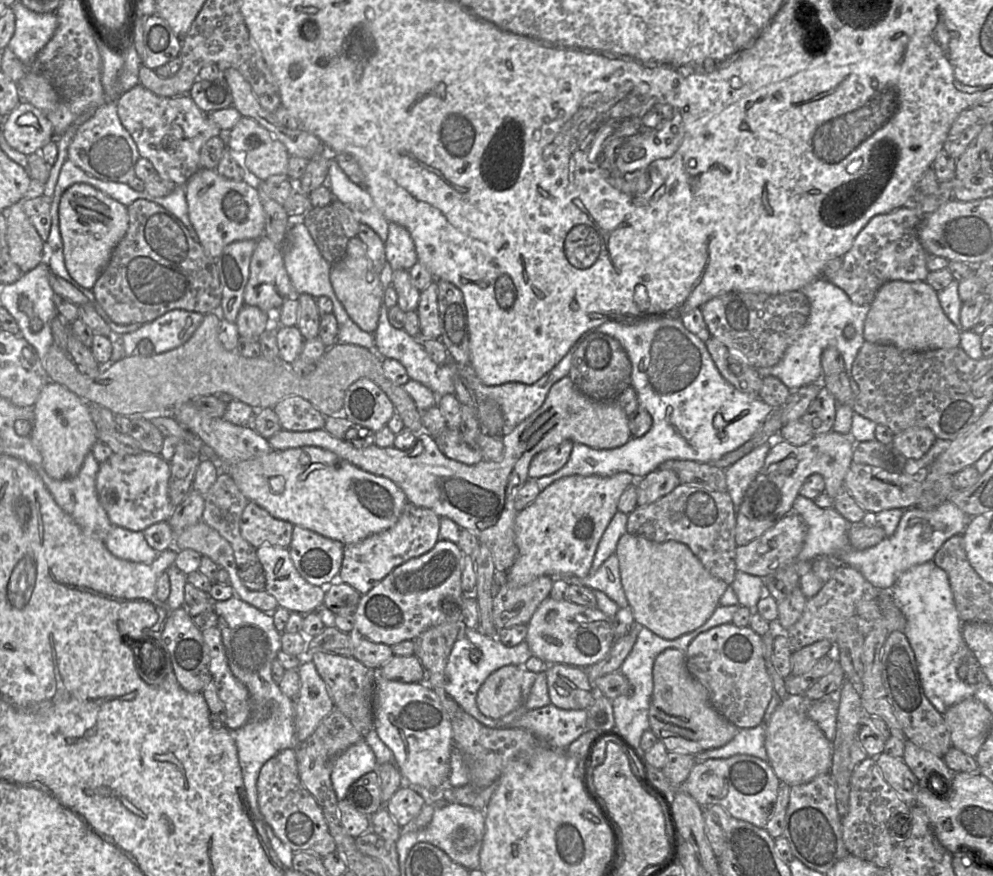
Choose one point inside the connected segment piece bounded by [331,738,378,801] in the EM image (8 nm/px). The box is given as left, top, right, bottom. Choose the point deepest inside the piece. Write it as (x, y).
(359, 759)

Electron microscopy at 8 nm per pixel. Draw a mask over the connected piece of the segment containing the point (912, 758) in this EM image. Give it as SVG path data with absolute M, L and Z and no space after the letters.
M906 740L902 759L918 779L920 788L927 788L942 800L952 796L956 772L945 764L943 758Z

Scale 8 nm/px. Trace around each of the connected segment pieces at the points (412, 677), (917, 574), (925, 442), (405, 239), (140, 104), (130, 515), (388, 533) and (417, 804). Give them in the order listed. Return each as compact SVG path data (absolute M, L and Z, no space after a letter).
M414 654L410 656L394 655L375 671L376 676L404 683L422 682L426 678L426 671Z
M931 560L912 566L900 574L892 587L892 592L897 606L906 619L906 626L902 633L914 651L924 693L937 711L944 714L951 706L973 697L977 690L977 684L970 685L962 680L958 674L960 666L963 662L968 661L968 653L972 651L962 636L964 624L958 615L948 576L943 569Z
M912 426L895 434L892 446L907 459L920 459L929 451L936 439L930 429Z
M389 222L388 236L385 244L386 262L392 270L410 270L417 262L417 254L413 239L406 228Z
M137 84L117 99L116 107L118 117L134 140L140 157L149 160L160 176L177 186L185 186L189 178L201 169L200 150L203 144L222 133L189 94L163 97Z
M113 453L99 464L96 490L100 504L113 526L144 531L152 524L169 520L176 506L171 503L168 492L170 464L160 454Z
M407 504L390 528L356 543L344 544L344 554L337 580L353 587L361 595L369 592L394 568L431 550L439 538L440 517L432 510Z
M403 784L385 804L385 807L395 822L400 827L404 827L415 819L424 803L424 798L414 787Z

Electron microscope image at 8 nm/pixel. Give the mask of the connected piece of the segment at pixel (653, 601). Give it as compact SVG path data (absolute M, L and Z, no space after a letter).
M623 534L614 554L619 561L621 584L635 625L673 640L701 627L719 605L728 584L711 575L690 548L669 540L657 543L643 536Z

